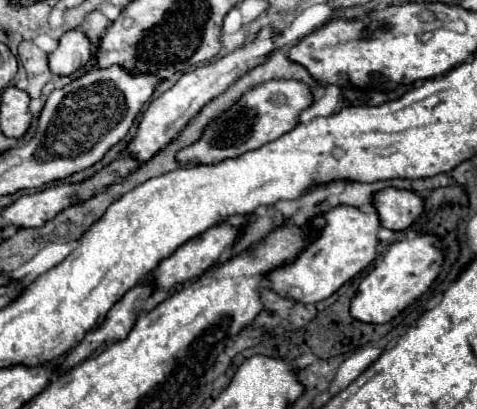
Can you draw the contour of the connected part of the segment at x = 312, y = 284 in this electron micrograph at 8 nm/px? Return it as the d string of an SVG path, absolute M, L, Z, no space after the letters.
M340 205L316 217L314 227L316 231L320 231L320 237L312 241L312 245L308 245L292 265L268 273L268 281L272 283L272 289L276 289L276 293L300 303L316 303L330 297L346 281L350 281L366 265L370 265L376 259L376 247L380 241L378 231L382 229L382 223L376 211L366 213L362 209Z

